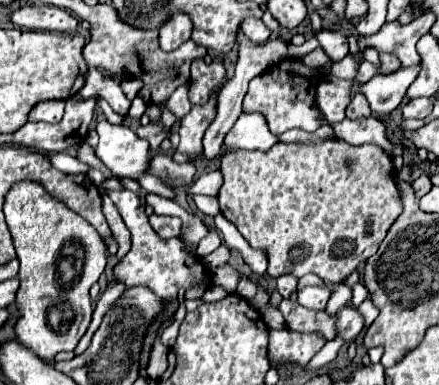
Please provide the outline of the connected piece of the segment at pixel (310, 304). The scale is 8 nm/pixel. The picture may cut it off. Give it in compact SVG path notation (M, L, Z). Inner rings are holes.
M314 286L314 288L302 288L298 290L298 302L306 308L316 308L316 310L324 310L326 302L330 298L330 294L334 292L334 286Z

